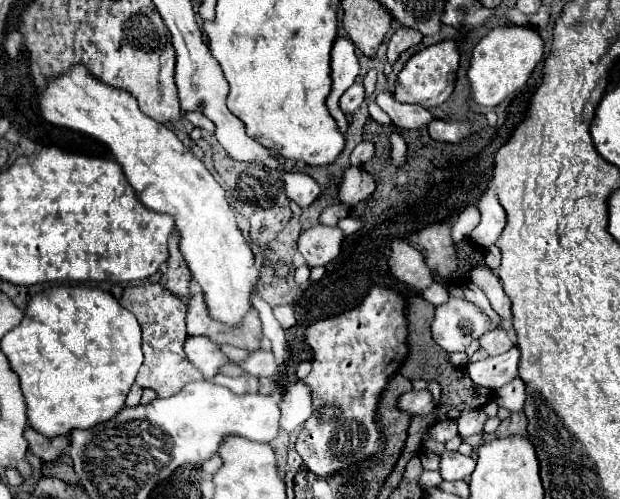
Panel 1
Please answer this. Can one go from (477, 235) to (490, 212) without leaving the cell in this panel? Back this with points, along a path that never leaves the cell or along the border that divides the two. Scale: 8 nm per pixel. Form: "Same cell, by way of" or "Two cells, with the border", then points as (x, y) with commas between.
Same cell, by way of (486, 224)

